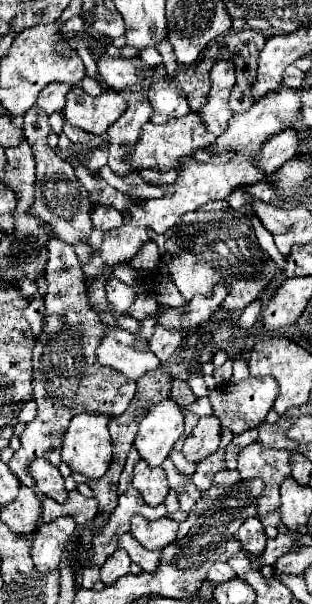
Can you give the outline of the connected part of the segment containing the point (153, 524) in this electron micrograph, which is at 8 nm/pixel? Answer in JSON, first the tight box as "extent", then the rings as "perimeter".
{"extent":[131,515,179,549],"perimeter":[[[135,515],[131,519],[131,535],[145,547],[145,549],[161,549],[165,545],[169,545],[171,541],[175,541],[177,537],[177,527],[179,523],[169,519],[169,517],[161,517],[157,521],[147,521],[141,515]]]}

